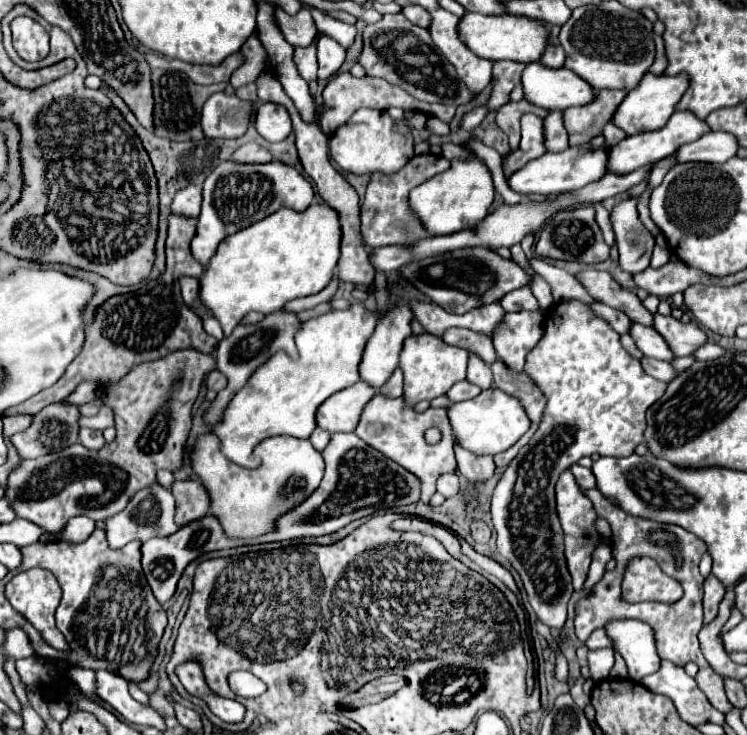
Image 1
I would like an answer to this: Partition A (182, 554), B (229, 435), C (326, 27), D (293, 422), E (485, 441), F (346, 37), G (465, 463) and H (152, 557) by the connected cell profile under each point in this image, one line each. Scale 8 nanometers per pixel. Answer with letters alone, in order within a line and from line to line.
A H
B D
C F
E
G

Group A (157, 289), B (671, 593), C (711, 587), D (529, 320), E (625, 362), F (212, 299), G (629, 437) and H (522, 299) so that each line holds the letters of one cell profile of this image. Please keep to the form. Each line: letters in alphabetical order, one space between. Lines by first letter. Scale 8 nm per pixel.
A
B
C
D
E G
F
H

